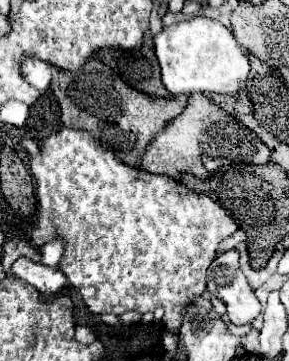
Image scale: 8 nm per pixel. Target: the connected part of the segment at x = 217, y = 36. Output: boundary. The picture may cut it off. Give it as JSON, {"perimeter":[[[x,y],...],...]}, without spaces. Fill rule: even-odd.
{"perimeter":[[[193,17],[189,21],[163,27],[161,33],[153,37],[155,55],[161,65],[163,85],[173,95],[191,93],[239,93],[245,87],[251,65],[243,47],[237,43],[233,33],[219,21],[209,17]]]}

